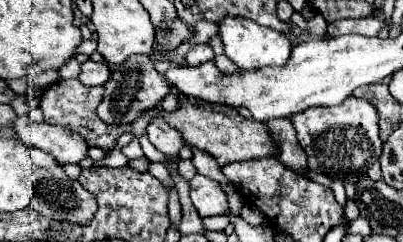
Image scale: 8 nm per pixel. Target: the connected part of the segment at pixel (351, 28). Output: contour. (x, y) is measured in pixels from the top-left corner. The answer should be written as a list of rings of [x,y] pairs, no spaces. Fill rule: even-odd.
[[[358,18],[358,20],[338,20],[334,24],[328,24],[330,36],[342,36],[342,34],[362,34],[362,36],[378,36],[378,32],[386,26],[380,18]]]

